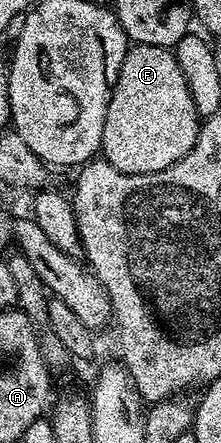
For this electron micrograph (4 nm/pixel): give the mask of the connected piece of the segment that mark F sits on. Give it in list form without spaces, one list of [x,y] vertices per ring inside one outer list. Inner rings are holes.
[[[133,44],[125,52],[121,69],[113,83],[111,102],[107,102],[107,118],[103,122],[103,138],[101,152],[115,170],[127,174],[151,174],[159,170],[167,170],[179,158],[195,146],[195,138],[199,134],[203,120],[197,115],[195,102],[191,98],[191,90],[187,90],[187,78],[183,78],[183,70],[179,70],[176,55],[170,49],[146,44]]]

